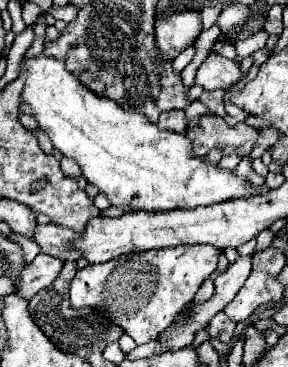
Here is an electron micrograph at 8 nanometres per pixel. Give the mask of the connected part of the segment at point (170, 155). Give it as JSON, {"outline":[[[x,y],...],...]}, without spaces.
{"outline":[[[40,54],[38,58],[22,62],[20,68],[28,70],[22,102],[32,108],[38,126],[48,132],[52,144],[64,156],[80,164],[82,176],[106,194],[116,208],[166,212],[270,192],[264,184],[252,184],[234,170],[210,164],[206,156],[194,156],[192,142],[184,134],[160,132],[146,116],[126,112],[112,100],[96,96],[64,68],[62,60]]]}

